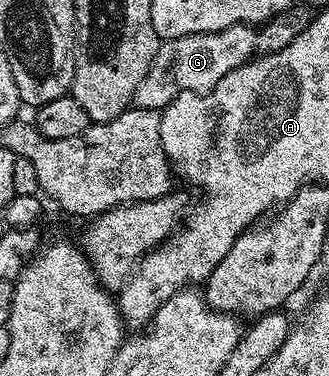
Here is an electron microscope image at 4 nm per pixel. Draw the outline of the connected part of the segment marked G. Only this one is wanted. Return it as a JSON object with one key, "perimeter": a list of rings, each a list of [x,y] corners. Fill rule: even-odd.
{"perimeter":[[[246,24],[230,26],[208,34],[190,34],[180,38],[168,38],[162,43],[145,76],[137,88],[134,105],[140,110],[162,111],[181,92],[206,94],[217,84],[217,80],[229,76],[233,68],[250,62],[256,53],[256,27]]]}

